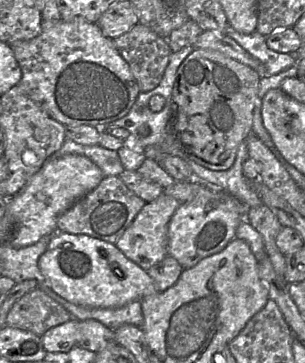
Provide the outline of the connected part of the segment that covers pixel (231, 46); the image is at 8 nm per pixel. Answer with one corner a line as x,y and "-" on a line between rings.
202,31
197,37
193,47
195,49
219,51
227,57
250,67
260,78
267,76
263,64
226,34
221,34
216,31

